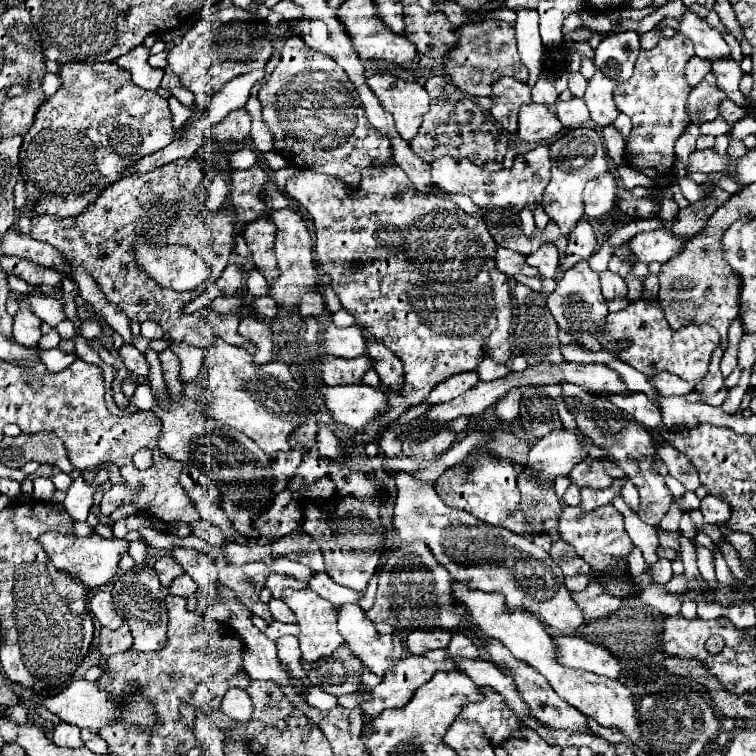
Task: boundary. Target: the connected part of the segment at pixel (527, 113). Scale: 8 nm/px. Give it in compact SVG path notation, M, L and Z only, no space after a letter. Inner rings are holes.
M531 101L523 105L523 109L519 111L517 135L525 141L533 141L533 143L547 141L555 137L561 129L563 129L561 121L553 113L553 109L549 109L547 105L539 105Z

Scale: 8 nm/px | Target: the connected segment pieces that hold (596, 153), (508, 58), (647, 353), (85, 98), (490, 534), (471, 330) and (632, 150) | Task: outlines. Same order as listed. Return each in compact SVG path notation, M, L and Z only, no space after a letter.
M577 127L563 133L551 145L551 183L543 193L543 209L545 213L559 225L563 235L569 235L575 223L583 217L583 197L581 191L589 179L595 179L609 171L609 155L603 147L599 133L591 127Z
M493 19L471 21L471 23L461 25L459 29L455 29L455 37L459 41L441 59L441 71L451 83L455 83L457 89L461 89L469 95L491 97L491 83L497 81L499 77L511 75L515 79L527 81L527 69L517 57L517 47L513 41L511 27L507 27L499 21L493 21Z
M643 299L627 305L619 313L609 313L605 321L605 331L607 331L605 337L599 335L597 339L611 351L615 351L615 343L619 339L629 341L629 347L621 351L617 357L633 365L637 371L645 375L655 375L657 371L665 369L689 383L699 383L705 377L711 353L719 345L719 331L713 329L711 325L687 325L675 331L663 317L661 307L657 303L647 303Z
M67 63L67 65L59 65L59 79L61 79L61 89L57 89L57 93L49 99L45 99L45 103L39 107L39 113L35 113L35 121L31 125L31 129L25 133L23 137L23 145L21 145L21 155L19 155L19 167L21 167L21 177L25 181L25 195L27 195L27 203L25 207L29 209L29 213L33 217L59 217L59 219L71 219L79 213L83 213L87 209L87 205L93 205L99 197L99 193L103 193L103 189L107 189L109 185L113 185L115 181L119 181L125 173L127 167L131 167L135 161L143 159L149 153L155 153L157 149L163 149L167 143L171 143L171 139L175 137L175 129L171 127L171 111L167 107L167 99L159 97L155 91L147 91L137 87L131 81L131 73L121 69L117 63Z
M395 471L391 477L397 485L393 525L399 537L407 543L417 539L425 541L435 559L455 581L463 581L465 585L487 593L503 593L507 609L527 609L527 613L535 613L535 617L547 623L553 633L571 635L583 623L579 607L563 585L559 565L553 563L549 553L533 545L531 539L503 527L485 525L467 511L451 509L435 493L433 485L417 481L405 471Z
M387 165L383 169L377 169L377 167L369 167L369 169L363 169L363 179L361 179L361 187L359 187L359 193L357 189L351 191L349 187L345 187L339 179L333 179L331 175L323 175L323 173L313 173L313 171L307 171L307 169L301 169L297 171L293 177L287 179L285 183L285 193L289 197L293 197L299 205L303 205L309 215L313 217L313 223L315 223L315 257L321 265L321 271L323 275L327 275L331 279L331 289L335 291L335 295L339 297L341 305L345 311L349 311L353 317L355 317L355 325L359 329L365 329L371 337L375 337L377 341L383 341L383 345L387 345L399 359L403 359L403 369L405 369L405 385L403 385L403 393L393 393L387 389L387 395L389 395L389 413L377 417L375 421L371 421L367 425L367 429L357 435L349 445L361 445L361 443L369 443L371 439L377 437L379 429L385 427L387 423L393 423L407 407L411 405L419 405L427 395L429 391L445 381L447 377L455 375L455 373L463 373L463 371L477 371L479 367L479 361L483 361L483 349L487 349L487 357L491 357L495 363L505 363L511 355L511 287L509 287L509 279L499 273L495 269L495 249L497 249L497 243L495 239L491 237L489 229L487 229L487 223L479 217L471 217L467 215L463 209L459 209L453 201L439 201L435 199L433 195L423 195L419 193L409 177L403 173L403 169L399 169L397 165Z
M673 35L669 39L663 37L651 51L639 53L633 77L621 83L613 93L617 109L629 115L633 123L629 143L625 147L625 155L629 161L627 165L651 177L653 189L663 189L671 185L675 177L673 143L691 123L685 111L685 103L691 93L691 87L685 81L685 65L693 55L695 51L691 49L691 41L687 41L687 37L683 35Z

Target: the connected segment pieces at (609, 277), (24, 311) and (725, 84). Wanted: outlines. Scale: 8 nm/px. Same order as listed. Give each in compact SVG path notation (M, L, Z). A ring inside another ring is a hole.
M603 271L599 277L601 277L601 289L603 289L605 299L627 297L627 283L619 275L611 271Z
M19 303L19 311L13 321L13 339L23 347L35 349L41 339L39 325L41 325L39 317L35 317L25 303Z
M725 57L725 59L711 61L711 67L713 67L713 73L717 77L717 87L723 89L733 103L749 109L751 101L747 97L743 97L741 91L739 91L739 81L743 77L743 71L741 71L739 63L731 57Z

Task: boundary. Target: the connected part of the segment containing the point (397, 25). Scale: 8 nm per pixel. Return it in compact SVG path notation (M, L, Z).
M399 15L399 17L381 17L381 21L387 25L387 27L391 27L397 35L403 35L403 37L407 37L407 33L405 33L405 23L403 23L403 15Z

